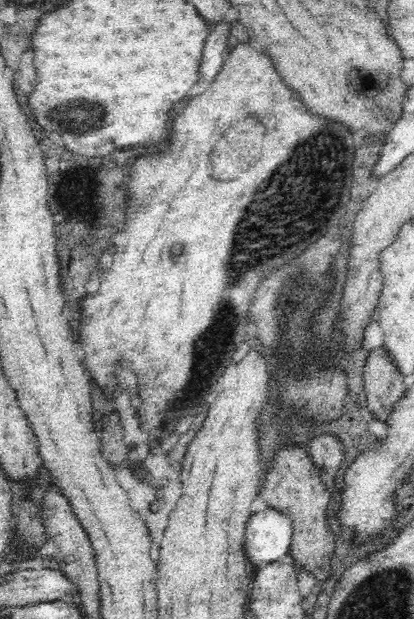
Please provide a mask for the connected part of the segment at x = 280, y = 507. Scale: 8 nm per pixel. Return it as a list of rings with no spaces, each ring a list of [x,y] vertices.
[[[327,433],[317,437],[312,440],[310,444],[310,451],[305,453],[303,449],[297,447],[291,447],[287,445],[283,447],[275,456],[272,467],[269,469],[266,479],[260,483],[260,496],[269,504],[269,507],[275,509],[277,512],[285,515],[292,522],[292,527],[295,536],[293,537],[293,542],[291,543],[291,548],[289,550],[291,558],[297,562],[299,568],[303,568],[301,572],[307,572],[315,578],[315,582],[331,582],[331,566],[333,563],[333,554],[335,554],[335,548],[337,544],[335,543],[335,535],[329,529],[329,516],[327,516],[327,508],[329,508],[329,500],[331,500],[331,493],[335,490],[335,480],[337,480],[337,474],[341,470],[344,461],[343,445]]]

